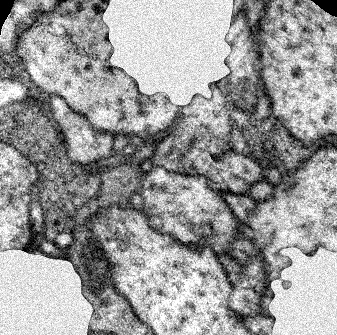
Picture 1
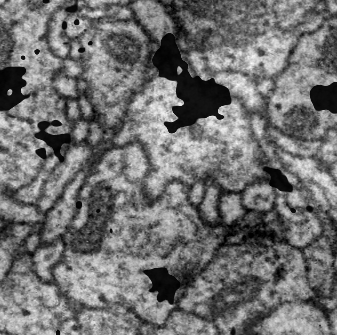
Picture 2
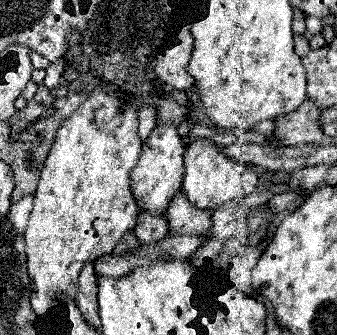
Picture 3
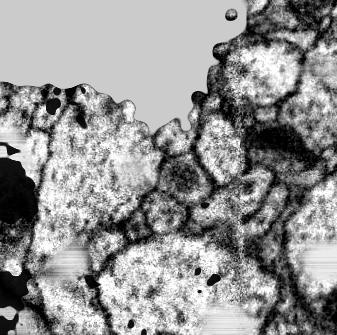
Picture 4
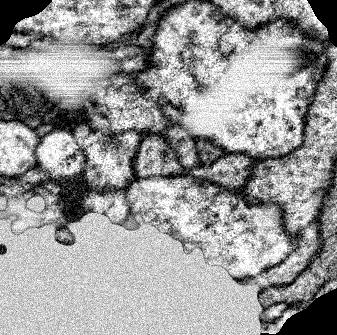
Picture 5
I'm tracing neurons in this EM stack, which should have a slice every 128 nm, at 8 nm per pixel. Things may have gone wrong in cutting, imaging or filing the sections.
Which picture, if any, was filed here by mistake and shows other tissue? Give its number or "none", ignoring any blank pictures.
2

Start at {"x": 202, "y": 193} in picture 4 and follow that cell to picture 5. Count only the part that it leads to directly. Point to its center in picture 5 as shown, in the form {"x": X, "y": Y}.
{"x": 155, "y": 154}

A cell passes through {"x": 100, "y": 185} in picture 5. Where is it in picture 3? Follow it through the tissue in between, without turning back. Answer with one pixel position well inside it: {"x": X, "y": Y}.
{"x": 212, "y": 180}

